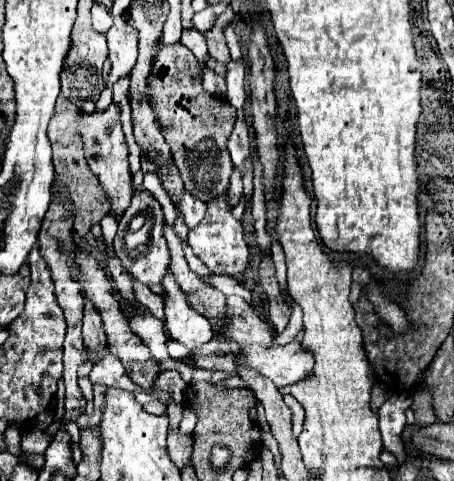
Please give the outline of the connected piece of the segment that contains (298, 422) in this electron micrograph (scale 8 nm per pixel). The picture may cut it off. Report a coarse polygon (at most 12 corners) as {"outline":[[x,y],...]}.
{"outline":[[286,394],[288,408],[292,410],[294,436],[302,432],[304,408],[290,394]]}

